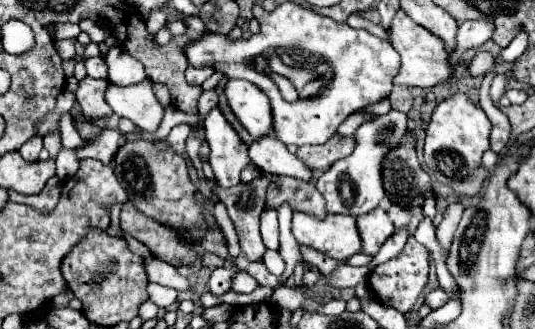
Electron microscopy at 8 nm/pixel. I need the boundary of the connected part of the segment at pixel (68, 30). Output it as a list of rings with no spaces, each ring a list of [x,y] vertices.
[[[55,24],[51,26],[51,36],[55,40],[63,40],[63,38],[77,38],[81,32],[79,24]]]

